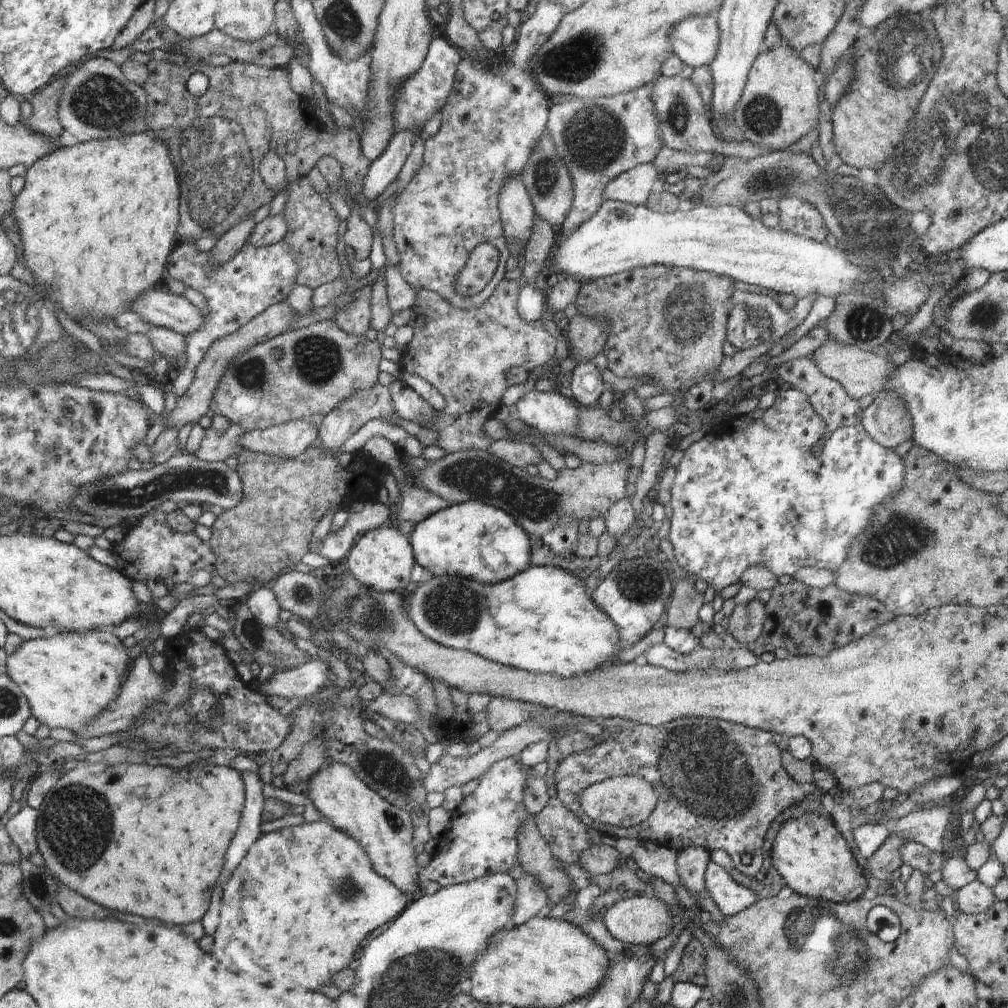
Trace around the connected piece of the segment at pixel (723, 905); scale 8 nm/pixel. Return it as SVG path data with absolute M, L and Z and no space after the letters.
M711 860L704 875L705 887L724 917L746 910L759 898L749 888L738 884L732 875Z

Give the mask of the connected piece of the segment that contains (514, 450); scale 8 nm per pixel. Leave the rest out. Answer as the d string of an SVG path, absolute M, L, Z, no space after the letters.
M492 440L486 451L496 458L521 469L526 468L528 465L538 466L544 460L540 450L526 441Z

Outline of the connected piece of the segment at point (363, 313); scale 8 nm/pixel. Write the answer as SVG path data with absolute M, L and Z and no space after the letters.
M371 288L356 291L353 302L340 310L336 322L346 334L366 336L366 330L371 327Z

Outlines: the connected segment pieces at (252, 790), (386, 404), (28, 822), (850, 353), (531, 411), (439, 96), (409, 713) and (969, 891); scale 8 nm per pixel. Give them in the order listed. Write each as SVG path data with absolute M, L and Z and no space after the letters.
M244 771L241 777L245 788L245 801L242 809L241 819L236 834L230 842L226 852L226 864L220 876L220 882L224 882L230 872L236 870L241 860L246 856L249 848L262 834L260 825L265 798L262 796L264 784L259 773Z
M376 382L376 384L369 389L358 391L348 398L345 398L345 401L340 402L334 410L326 414L319 428L318 439L322 442L322 447L336 453L340 446L371 418L388 420L392 422L392 424L404 428L406 432L415 437L418 432L420 432L420 426L415 425L412 421L402 420L402 418L396 414L389 388Z
M29 807L22 808L5 825L8 836L24 858L30 858L37 851L38 811Z
M830 338L815 350L814 362L824 376L839 382L842 388L856 400L868 394L878 394L884 391L888 379L896 368L890 358L881 356L876 351L869 353L858 347L843 345Z
M533 389L518 400L513 407L513 412L526 426L535 428L542 435L568 435L582 439L577 432L578 404L572 398L568 399L558 390L544 392Z
M433 38L431 40L422 68L404 79L395 93L395 103L393 104L395 128L393 129L393 134L396 131L412 129L419 136L422 135L422 130L428 118L434 112L440 110L449 97L462 54L447 38Z
M382 692L374 701L361 701L361 712L364 714L367 710L381 714L390 721L398 721L414 725L416 721L420 721L420 713L417 703L407 696L391 695Z
M977 880L957 889L953 898L958 912L969 915L982 914L998 902L992 889Z

